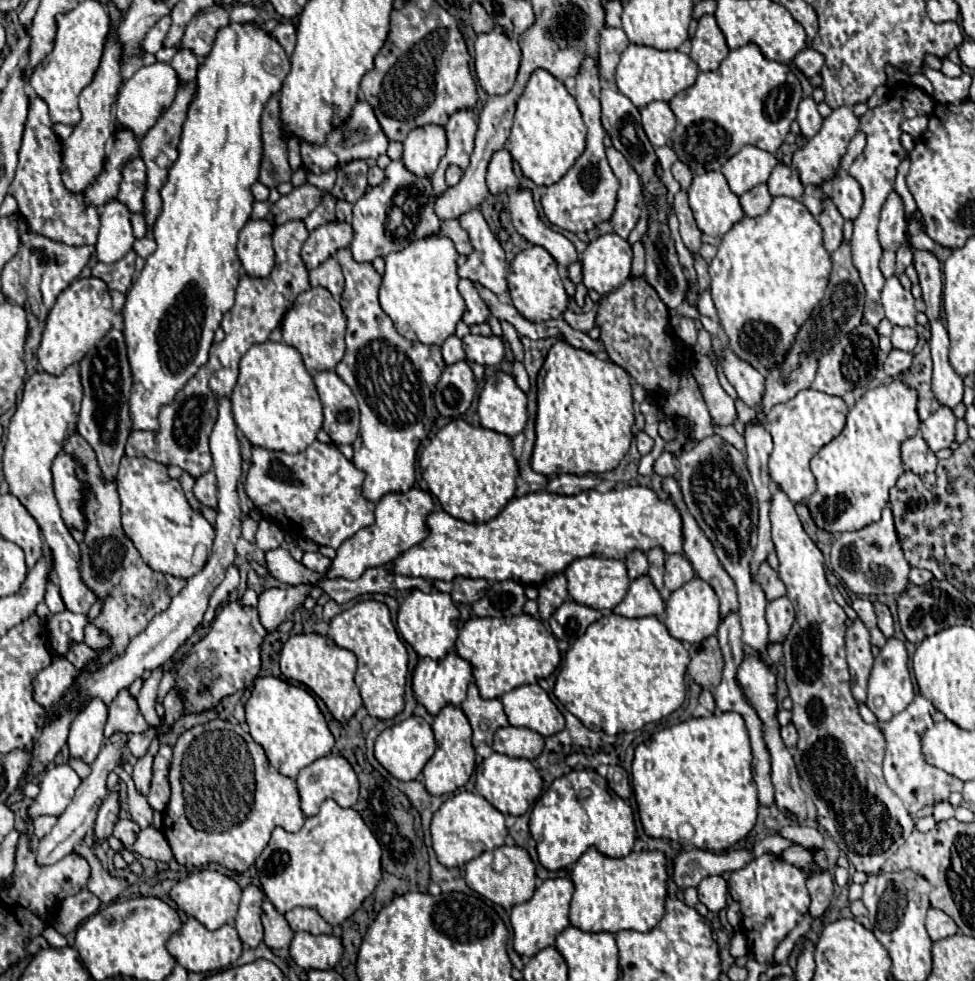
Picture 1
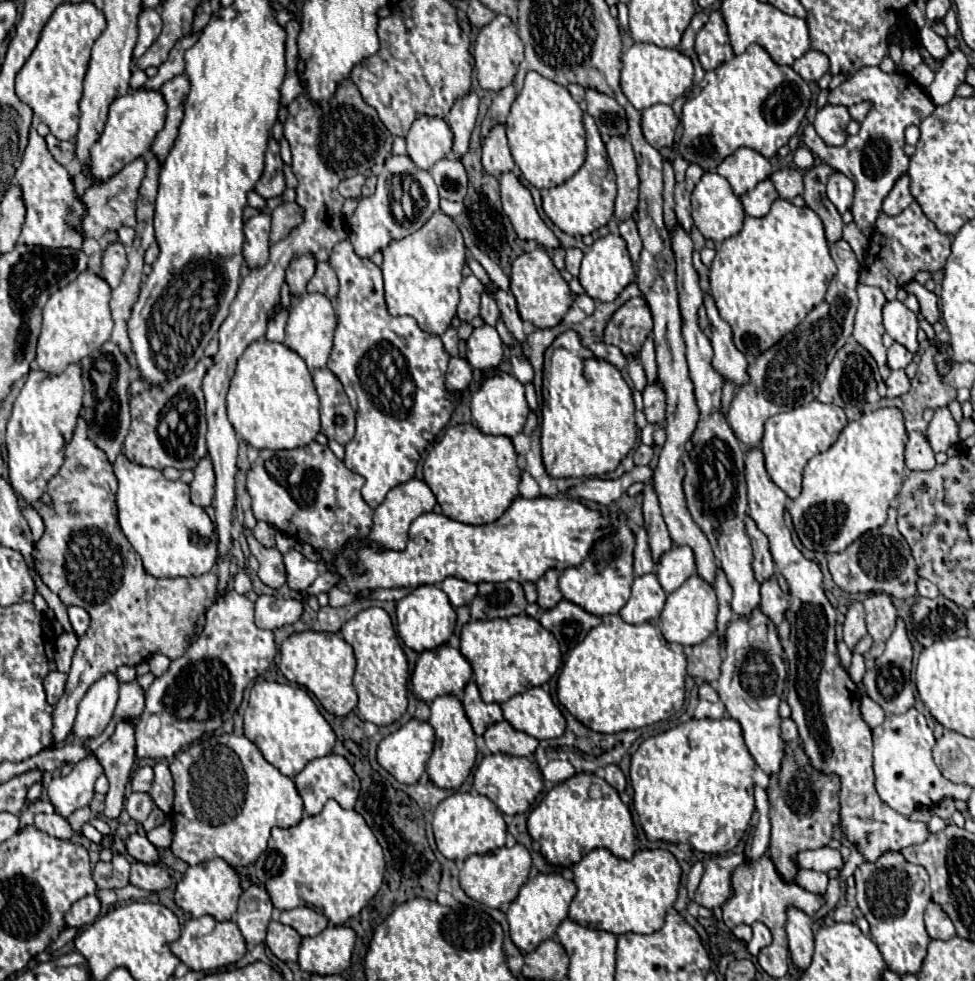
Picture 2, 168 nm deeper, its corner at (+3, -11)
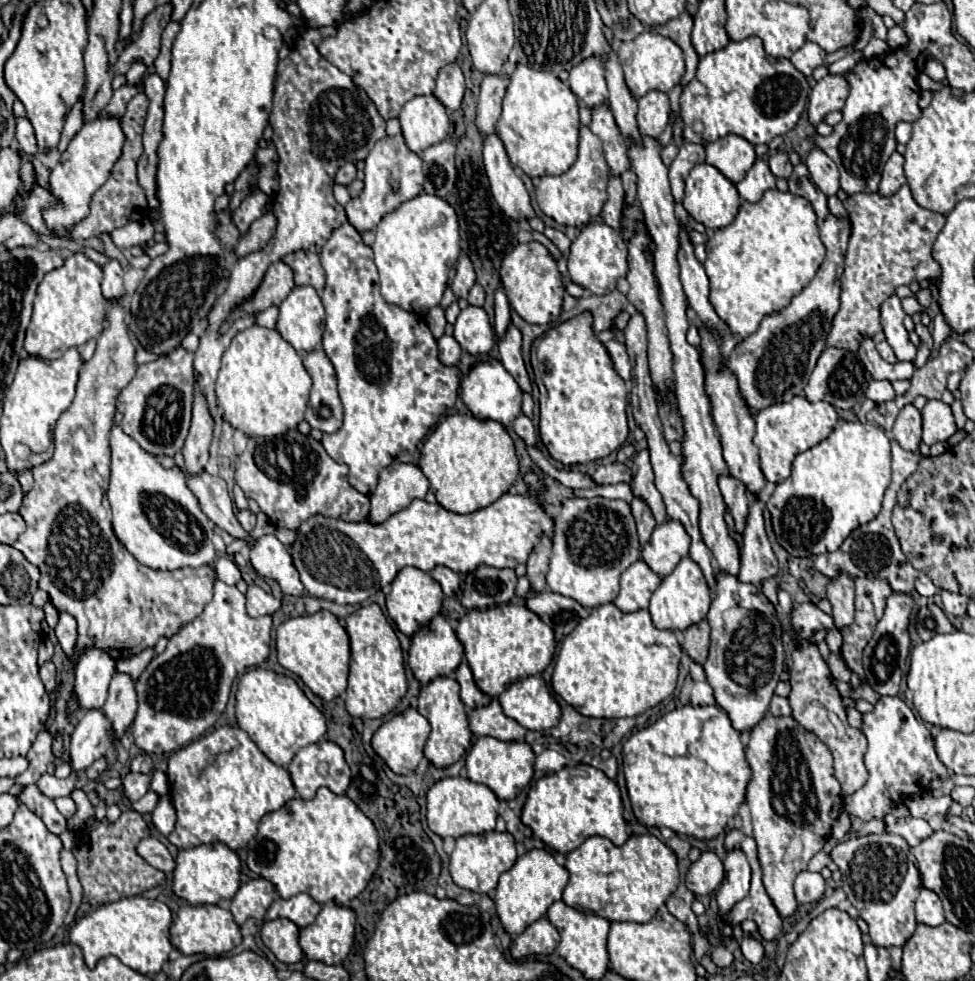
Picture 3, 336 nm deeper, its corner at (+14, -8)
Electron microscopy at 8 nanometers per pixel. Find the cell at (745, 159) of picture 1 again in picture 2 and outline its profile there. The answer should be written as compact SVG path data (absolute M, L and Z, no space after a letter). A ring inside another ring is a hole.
M739 148L731 156L727 156L717 168L717 174L731 184L737 196L753 190L759 182L769 178L771 172L773 170L769 160L751 148Z

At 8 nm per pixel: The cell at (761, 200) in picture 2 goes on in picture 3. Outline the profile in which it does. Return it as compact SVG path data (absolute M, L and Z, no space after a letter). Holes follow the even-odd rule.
M756 159L754 167L746 173L746 177L742 181L736 183L736 187L744 201L756 203L756 201L760 201L764 191L776 187L776 179L774 179L768 163L764 159Z

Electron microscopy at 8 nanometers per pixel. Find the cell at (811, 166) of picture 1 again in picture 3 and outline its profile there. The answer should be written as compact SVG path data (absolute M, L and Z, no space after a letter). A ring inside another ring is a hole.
M828 73L826 77L822 77L810 93L808 101L810 121L818 125L826 113L840 111L844 107L848 93L850 93L850 83L846 83L846 77L842 73L838 75Z

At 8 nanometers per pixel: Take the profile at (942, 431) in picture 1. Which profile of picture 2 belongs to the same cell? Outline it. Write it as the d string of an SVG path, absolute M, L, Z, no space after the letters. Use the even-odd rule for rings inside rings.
M937 408L933 420L929 422L927 428L927 440L933 448L933 452L947 452L951 446L957 444L959 436L959 426L955 424L955 420L951 418L951 412L947 408Z

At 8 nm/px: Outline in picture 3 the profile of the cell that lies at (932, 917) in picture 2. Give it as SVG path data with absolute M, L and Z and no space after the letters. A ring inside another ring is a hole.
M922 887L920 895L916 899L916 921L924 923L924 925L930 925L930 927L936 927L936 925L944 923L942 901L934 891Z

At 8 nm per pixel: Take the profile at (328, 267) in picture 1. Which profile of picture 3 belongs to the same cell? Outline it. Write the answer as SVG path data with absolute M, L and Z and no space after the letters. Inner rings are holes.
M296 251L282 259L292 271L296 285L312 285L318 293L324 289L324 269L320 265L320 257L312 251Z

